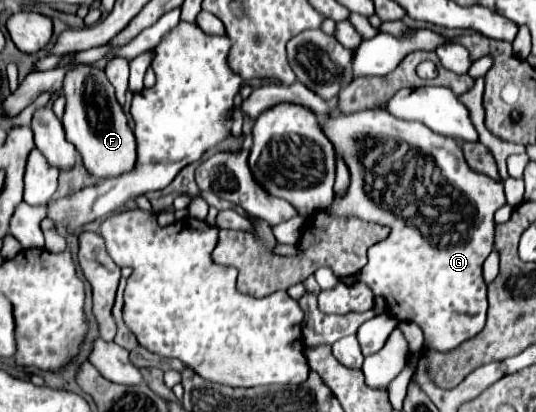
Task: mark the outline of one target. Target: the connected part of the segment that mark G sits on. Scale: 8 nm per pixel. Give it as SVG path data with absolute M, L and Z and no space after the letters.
M360 110L360 112L352 112L352 114L330 114L326 118L320 120L320 126L322 126L322 132L326 134L326 138L334 144L336 148L336 154L346 162L348 170L350 170L350 188L348 188L348 194L338 200L338 202L332 202L328 206L328 212L338 216L338 218L344 218L344 216L356 216L360 220L366 220L366 222L378 222L378 224L386 224L390 226L390 236L388 240L382 240L378 242L378 246L374 246L372 250L368 250L368 264L358 272L358 280L366 282L376 296L384 296L386 298L386 306L388 306L388 312L394 314L394 318L398 320L410 320L410 322L416 322L422 332L424 332L424 348L430 348L430 350L438 350L438 352L450 352L454 348L458 348L462 342L474 338L486 324L486 308L488 308L488 300L486 300L486 282L482 280L482 264L484 260L488 258L488 254L492 252L492 246L494 246L494 212L506 204L506 198L504 198L504 182L498 182L486 174L480 174L480 172L474 172L470 170L470 166L466 164L464 160L464 154L462 154L462 148L458 146L458 142L454 138L448 138L448 136L440 136L432 130L428 130L426 126L422 126L420 122L406 122L406 120L400 120L384 110Z

